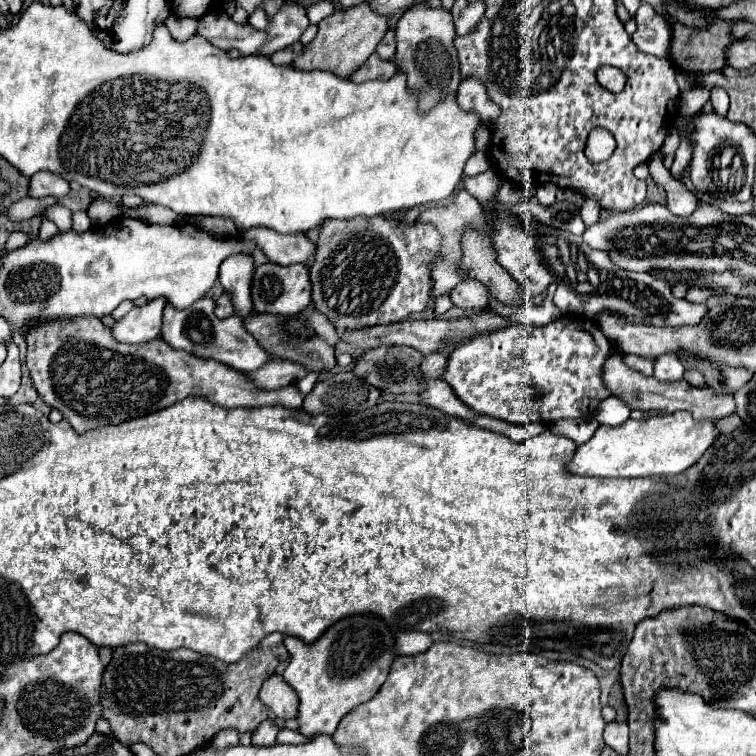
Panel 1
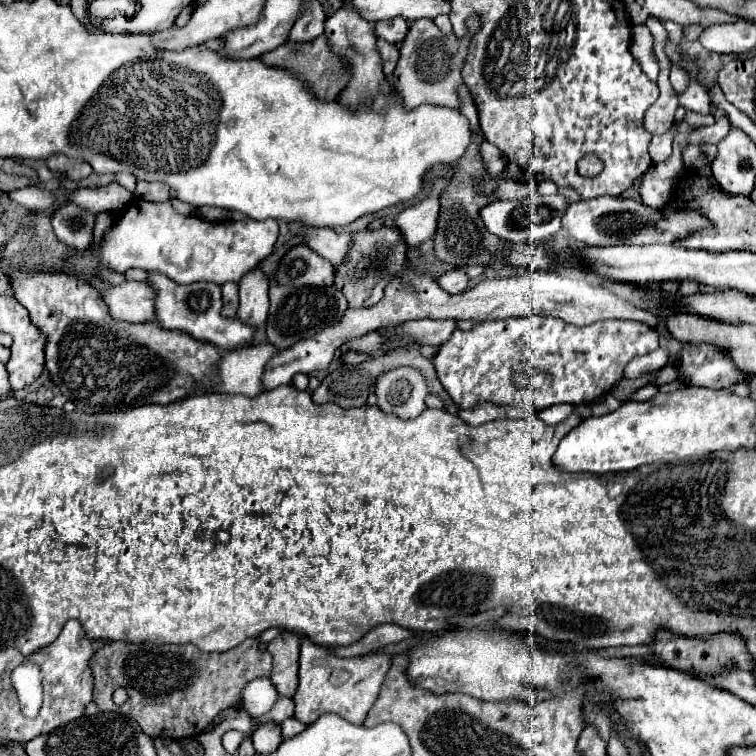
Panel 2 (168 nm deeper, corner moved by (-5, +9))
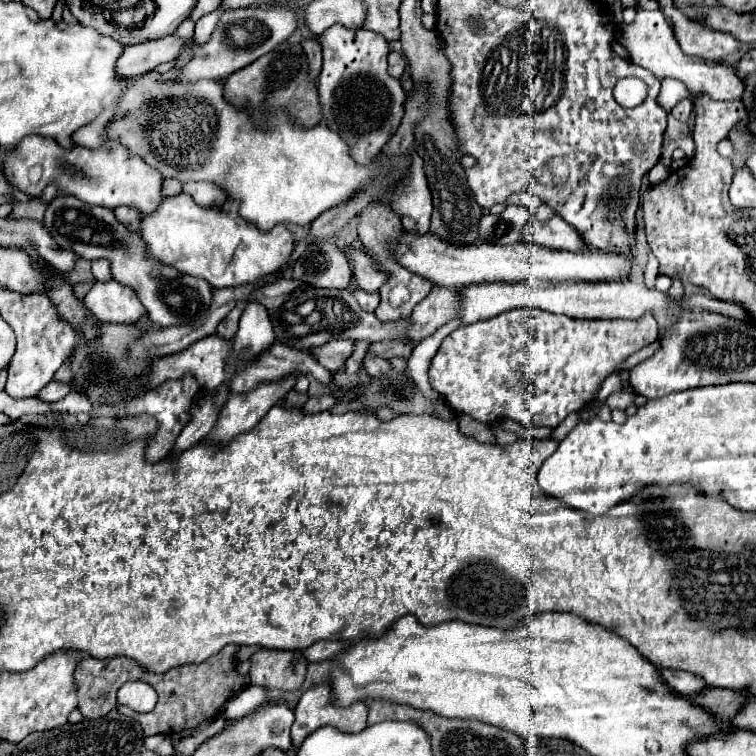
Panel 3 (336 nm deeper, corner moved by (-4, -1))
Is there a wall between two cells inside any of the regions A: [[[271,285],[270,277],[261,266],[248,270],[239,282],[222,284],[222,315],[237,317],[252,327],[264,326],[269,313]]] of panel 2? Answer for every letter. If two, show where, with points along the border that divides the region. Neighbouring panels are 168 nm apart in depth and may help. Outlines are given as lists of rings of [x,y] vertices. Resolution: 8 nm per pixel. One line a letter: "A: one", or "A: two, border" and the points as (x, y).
A: two, border (237, 282), (238, 299), (237, 316)

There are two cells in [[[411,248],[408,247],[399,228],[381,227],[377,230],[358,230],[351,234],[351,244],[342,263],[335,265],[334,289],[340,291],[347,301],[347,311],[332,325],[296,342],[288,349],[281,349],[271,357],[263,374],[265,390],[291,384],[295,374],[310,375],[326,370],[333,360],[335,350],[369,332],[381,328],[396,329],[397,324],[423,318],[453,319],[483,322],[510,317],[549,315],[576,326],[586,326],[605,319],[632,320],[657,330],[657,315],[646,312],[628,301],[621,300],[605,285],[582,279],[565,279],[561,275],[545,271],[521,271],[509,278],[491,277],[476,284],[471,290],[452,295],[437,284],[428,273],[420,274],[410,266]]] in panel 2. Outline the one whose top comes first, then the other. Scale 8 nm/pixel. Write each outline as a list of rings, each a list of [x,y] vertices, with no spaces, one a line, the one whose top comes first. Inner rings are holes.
[[[381,227],[377,230],[358,230],[351,234],[351,244],[342,263],[335,265],[334,289],[347,301],[347,309],[370,308],[380,302],[389,282],[410,266],[411,248],[399,228]]]
[[[409,266],[404,272],[389,282],[380,302],[370,308],[347,309],[341,318],[332,325],[319,329],[319,332],[296,342],[288,349],[281,349],[271,357],[263,374],[265,390],[272,390],[291,384],[295,374],[310,375],[311,372],[326,370],[333,360],[335,350],[345,342],[348,343],[369,332],[377,332],[381,328],[396,329],[397,324],[409,320],[423,318],[453,319],[483,322],[486,320],[505,319],[510,317],[549,315],[558,317],[576,326],[586,326],[605,319],[632,320],[644,323],[657,330],[660,321],[657,315],[646,312],[628,301],[621,300],[618,295],[610,292],[605,285],[594,284],[582,279],[565,279],[561,275],[549,274],[545,271],[521,271],[517,276],[509,278],[491,277],[476,284],[471,290],[452,295],[437,284],[428,273],[420,274]]]

